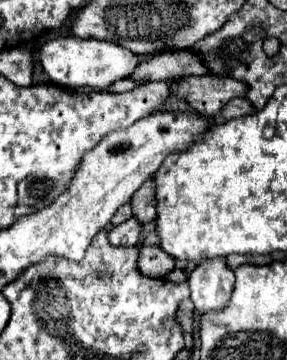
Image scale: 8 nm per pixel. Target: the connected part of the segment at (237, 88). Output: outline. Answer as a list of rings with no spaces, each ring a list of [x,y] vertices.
[[[191,76],[175,84],[173,94],[187,100],[189,106],[203,116],[215,116],[231,98],[245,96],[247,84],[233,76]]]

